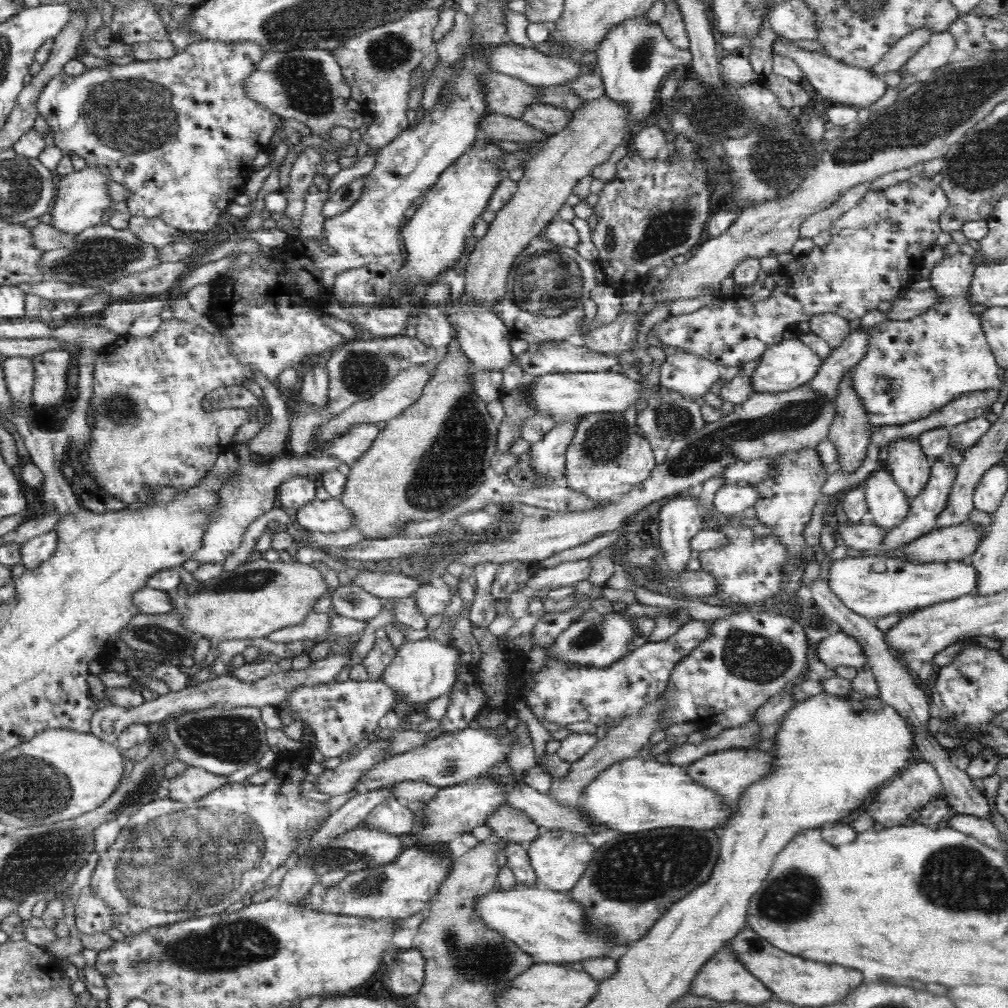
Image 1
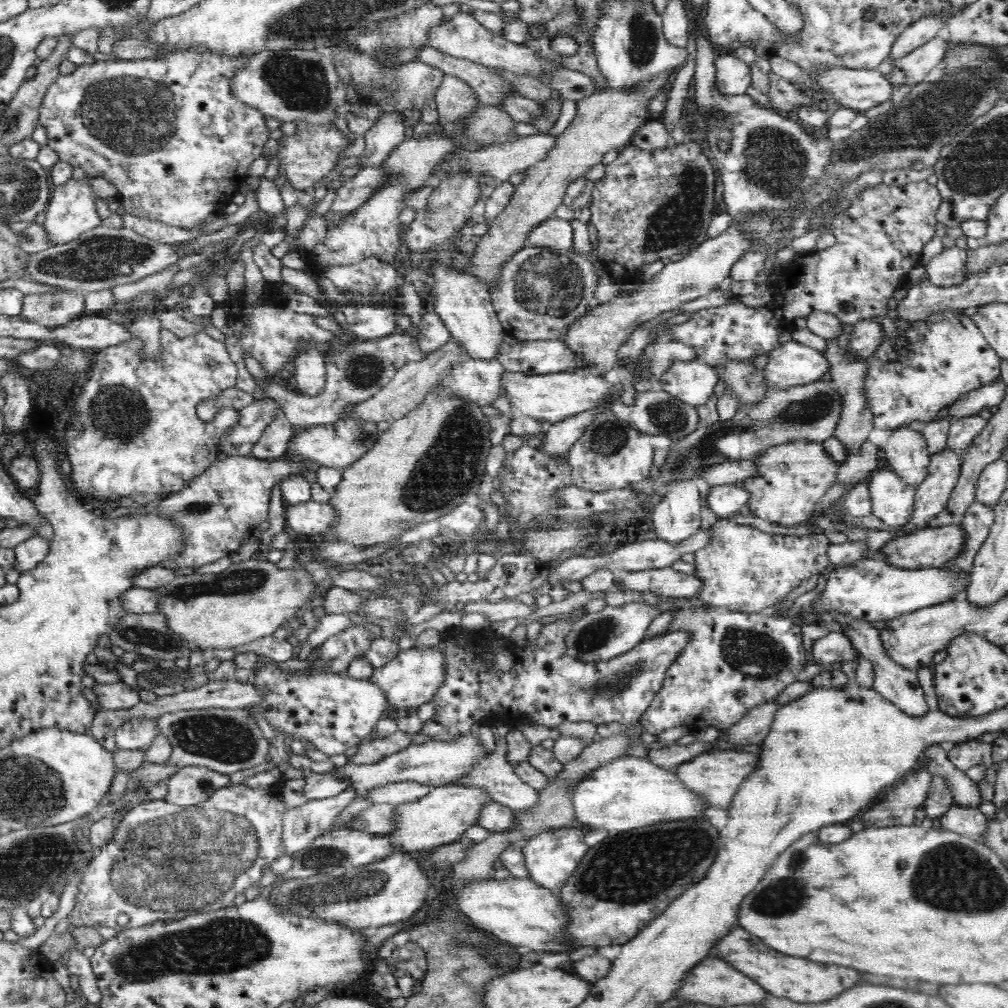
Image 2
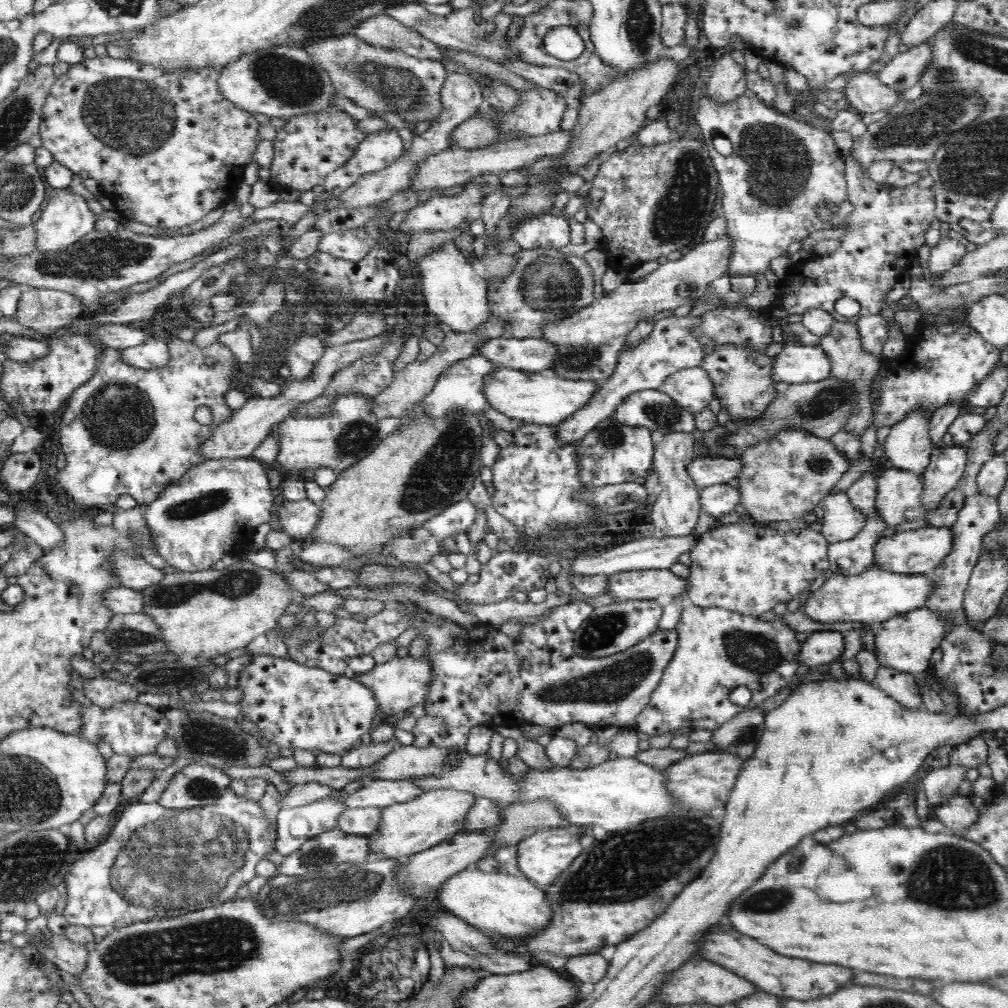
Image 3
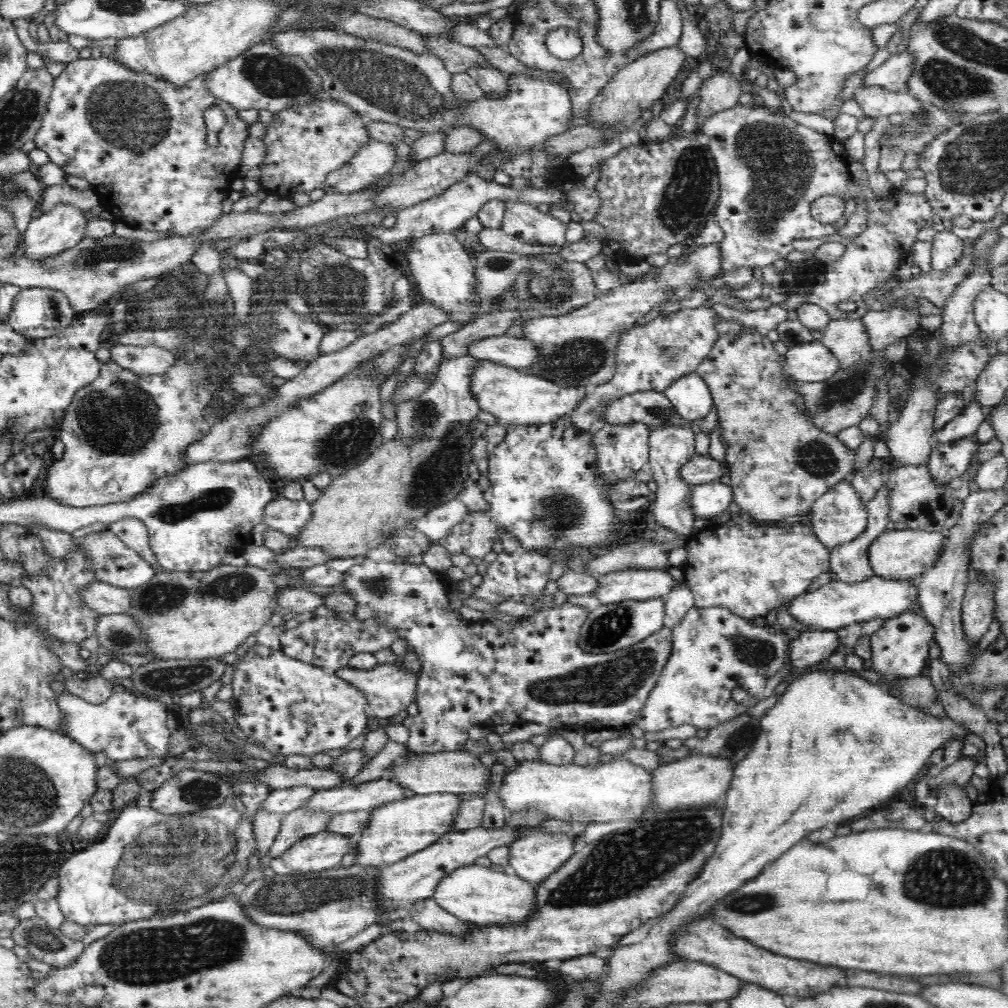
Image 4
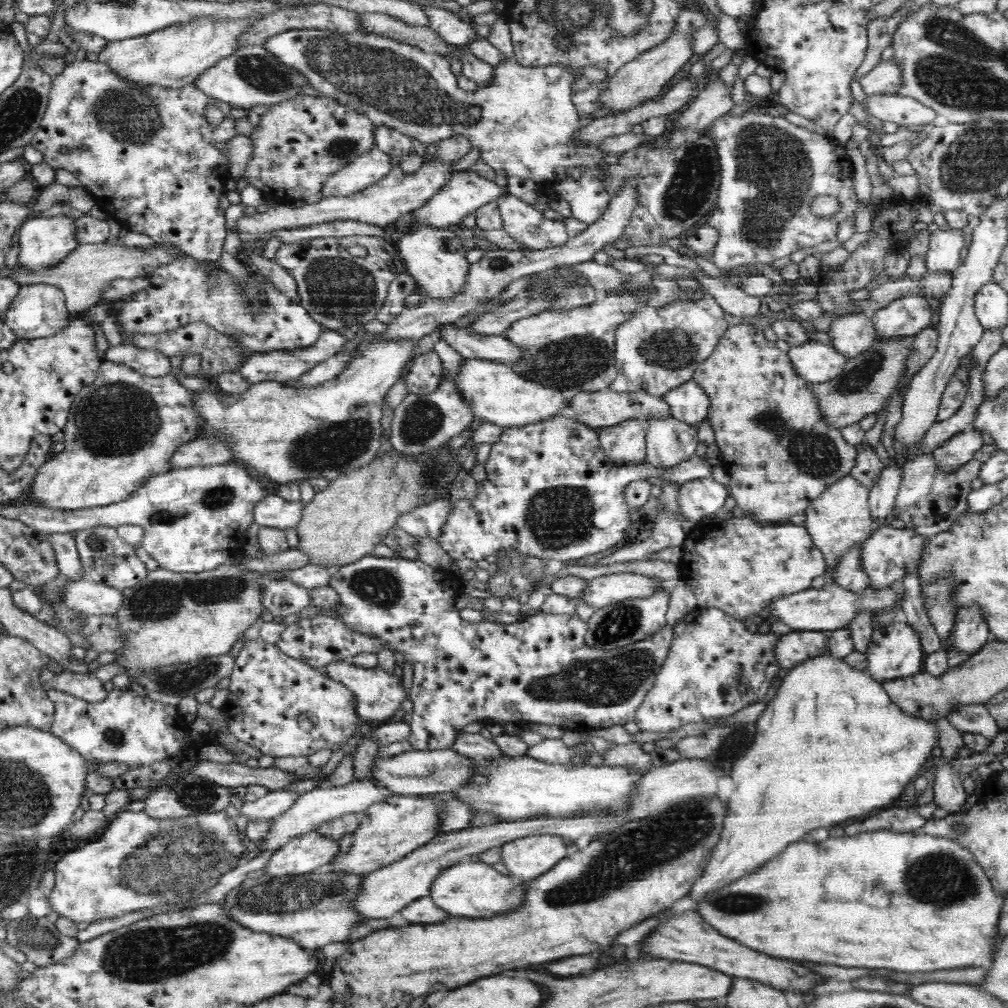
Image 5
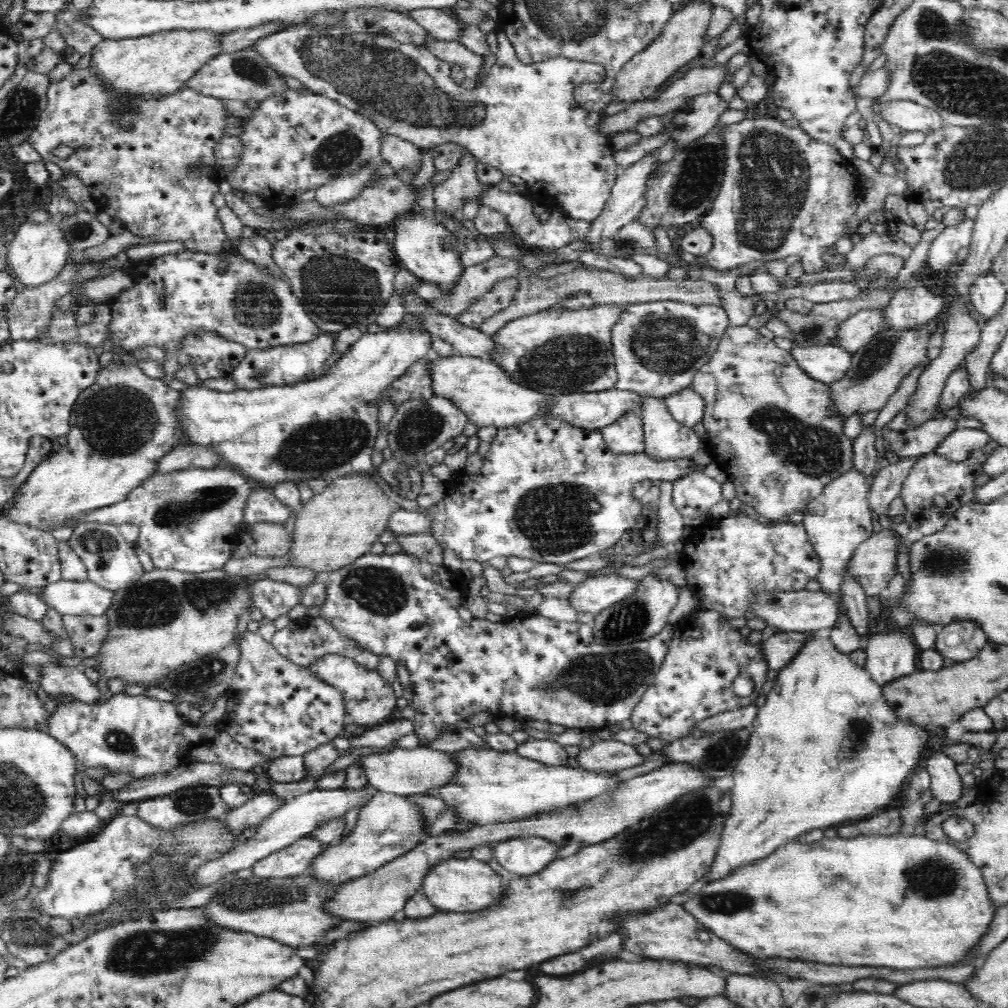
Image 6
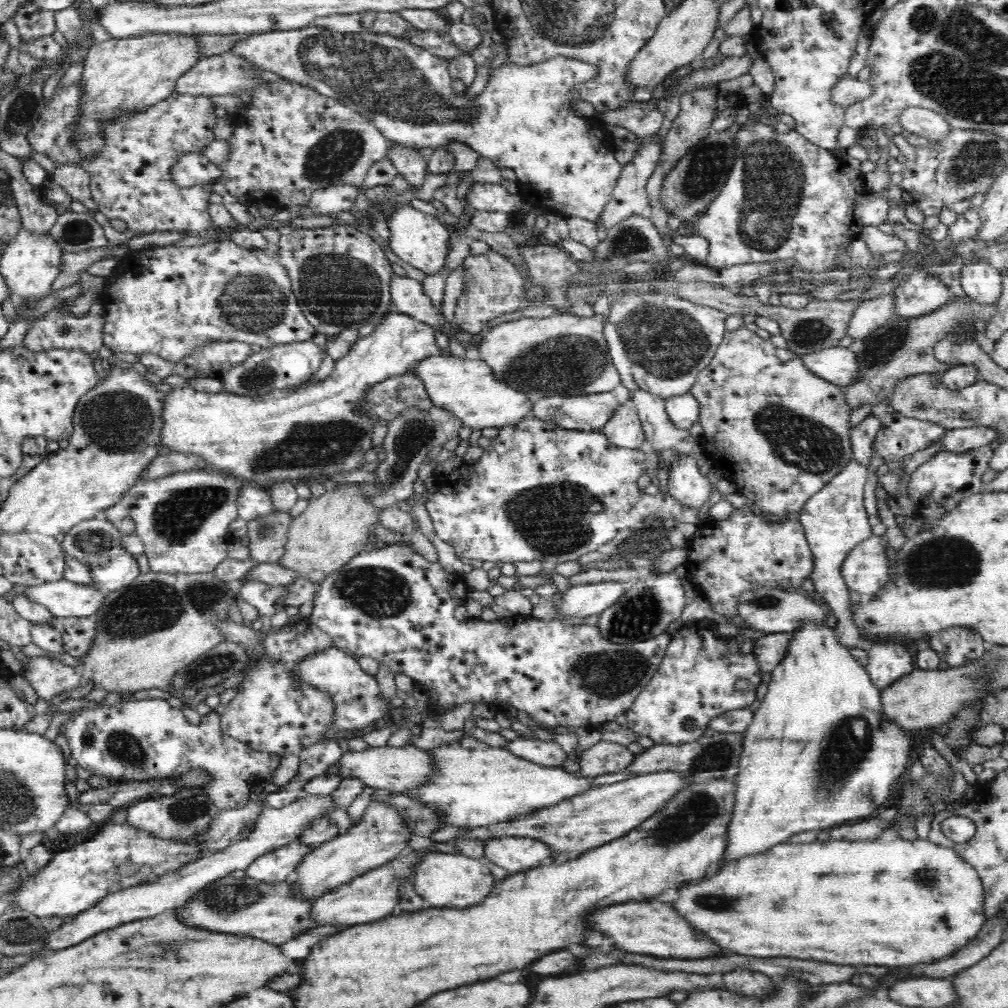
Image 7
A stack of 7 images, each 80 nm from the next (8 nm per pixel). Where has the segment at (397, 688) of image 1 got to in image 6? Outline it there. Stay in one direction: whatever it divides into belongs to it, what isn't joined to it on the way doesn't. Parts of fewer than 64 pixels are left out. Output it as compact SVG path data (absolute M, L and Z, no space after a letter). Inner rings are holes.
M331 653L314 660L306 666L321 682L336 688L342 693L344 711L348 716L349 724L360 727L373 727L391 720L391 712L396 708L396 696L391 686L387 686L377 670L366 670L352 658Z

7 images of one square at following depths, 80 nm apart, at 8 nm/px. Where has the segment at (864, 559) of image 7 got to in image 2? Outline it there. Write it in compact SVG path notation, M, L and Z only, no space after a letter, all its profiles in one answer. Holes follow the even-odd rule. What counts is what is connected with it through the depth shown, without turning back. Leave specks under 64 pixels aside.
M960 525L938 526L912 530L902 536L893 536L880 548L883 555L882 561L902 570L939 569L952 556L962 552L964 544L964 529Z

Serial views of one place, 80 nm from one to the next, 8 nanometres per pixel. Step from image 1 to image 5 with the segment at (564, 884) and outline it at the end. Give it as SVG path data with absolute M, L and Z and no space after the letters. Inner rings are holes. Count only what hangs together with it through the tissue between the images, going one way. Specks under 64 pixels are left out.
M552 835L517 838L500 846L500 860L512 876L531 881L562 860L567 847L562 837Z

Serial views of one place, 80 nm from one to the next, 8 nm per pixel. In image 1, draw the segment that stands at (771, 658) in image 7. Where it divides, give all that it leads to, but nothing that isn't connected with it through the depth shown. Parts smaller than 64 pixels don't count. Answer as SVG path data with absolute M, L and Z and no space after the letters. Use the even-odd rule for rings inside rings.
M841 631L822 640L815 651L818 658L832 670L838 666L854 666L854 669L861 670L867 664L866 655L856 640Z

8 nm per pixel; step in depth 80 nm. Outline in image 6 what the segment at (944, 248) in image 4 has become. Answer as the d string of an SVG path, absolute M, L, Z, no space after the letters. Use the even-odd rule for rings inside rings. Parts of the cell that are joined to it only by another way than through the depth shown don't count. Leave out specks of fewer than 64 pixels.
M965 216L965 220L946 227L931 243L927 254L928 265L932 270L946 271L956 263L956 252L971 245L975 220Z

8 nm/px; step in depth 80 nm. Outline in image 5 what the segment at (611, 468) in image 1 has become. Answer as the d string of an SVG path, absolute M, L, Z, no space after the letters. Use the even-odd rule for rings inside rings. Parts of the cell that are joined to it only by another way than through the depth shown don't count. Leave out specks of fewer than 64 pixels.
M631 419L597 430L600 444L617 464L646 462L646 422Z

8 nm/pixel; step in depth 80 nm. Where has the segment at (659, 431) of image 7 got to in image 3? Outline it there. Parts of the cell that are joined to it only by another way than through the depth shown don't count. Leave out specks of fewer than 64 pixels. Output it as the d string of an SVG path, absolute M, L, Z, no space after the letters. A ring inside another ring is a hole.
M663 432L661 441L653 443L652 470L658 477L661 490L653 504L651 517L660 535L666 537L688 536L698 522L698 487L686 472L687 464L696 455L694 440L692 432Z

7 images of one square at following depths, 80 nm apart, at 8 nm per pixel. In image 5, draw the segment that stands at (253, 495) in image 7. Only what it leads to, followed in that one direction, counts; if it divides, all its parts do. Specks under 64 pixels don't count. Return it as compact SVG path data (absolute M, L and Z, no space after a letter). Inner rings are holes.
M267 493L254 504L252 522L280 530L296 528L304 506L302 502L288 502L277 494Z

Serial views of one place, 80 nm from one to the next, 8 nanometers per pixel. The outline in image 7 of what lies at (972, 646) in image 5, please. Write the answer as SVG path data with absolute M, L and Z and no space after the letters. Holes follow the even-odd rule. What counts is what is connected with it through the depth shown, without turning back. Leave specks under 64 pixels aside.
M948 628L932 636L929 641L932 650L938 653L941 661L947 662L950 668L971 665L977 659L980 659L987 649L981 635L968 628Z

